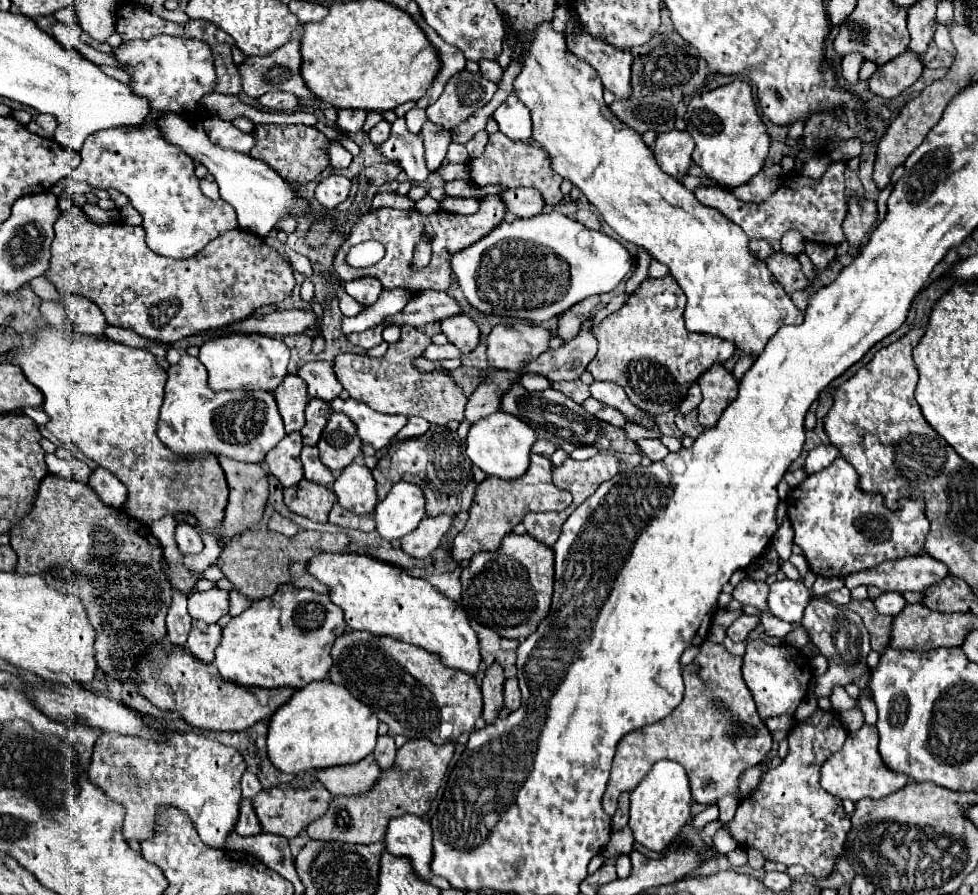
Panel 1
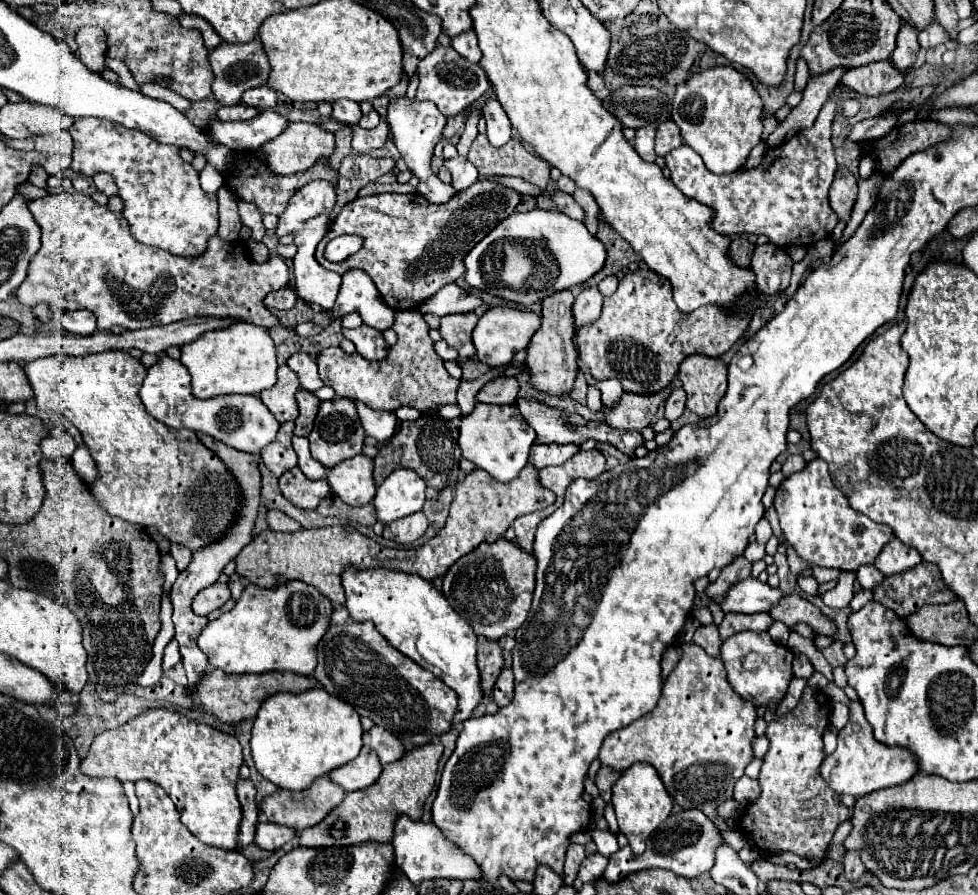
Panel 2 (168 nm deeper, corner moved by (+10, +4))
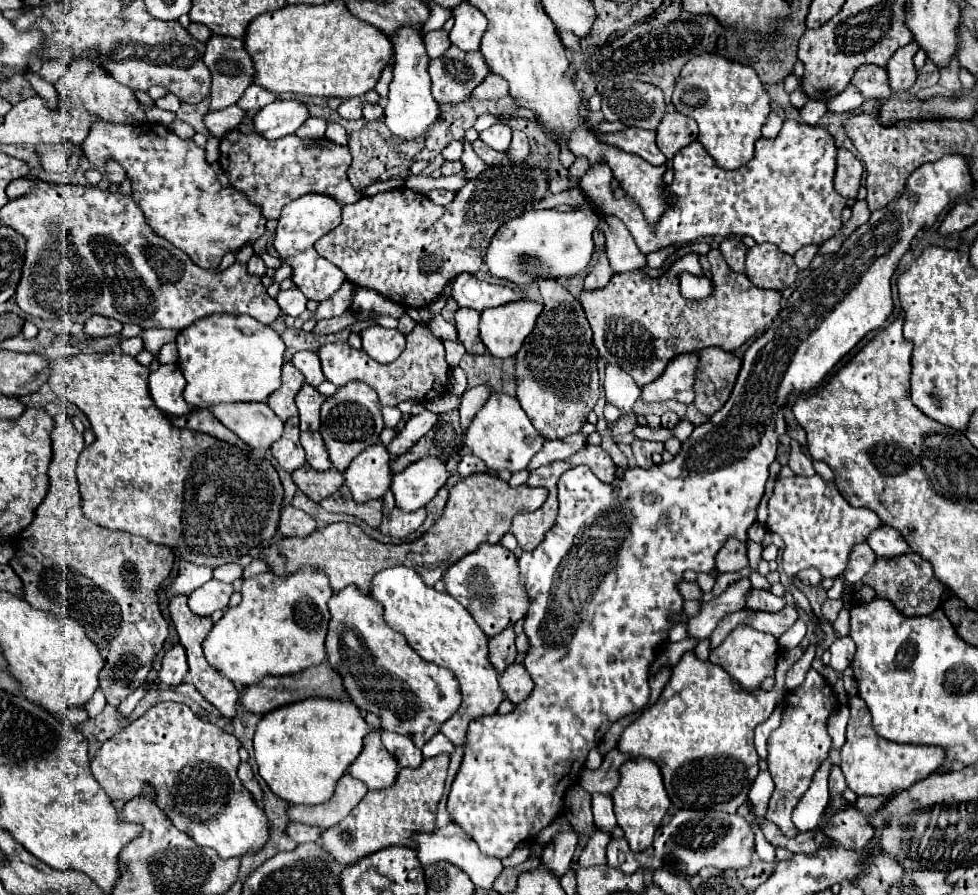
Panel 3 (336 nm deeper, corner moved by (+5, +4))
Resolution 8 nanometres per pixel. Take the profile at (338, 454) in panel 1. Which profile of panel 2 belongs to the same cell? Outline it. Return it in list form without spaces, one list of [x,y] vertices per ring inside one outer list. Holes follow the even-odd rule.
[[[337,397],[333,401],[323,401],[321,403],[315,425],[313,425],[313,431],[309,433],[313,459],[323,463],[327,469],[331,469],[337,463],[359,455],[361,449],[363,449],[363,441],[365,441],[365,431],[359,425],[357,411],[355,411],[355,405],[353,405],[351,399]]]

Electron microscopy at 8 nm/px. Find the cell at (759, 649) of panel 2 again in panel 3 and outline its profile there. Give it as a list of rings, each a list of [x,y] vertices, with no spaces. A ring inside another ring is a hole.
[[[738,625],[712,653],[710,653],[710,661],[720,665],[722,669],[726,669],[726,673],[730,673],[742,687],[746,687],[748,691],[760,687],[760,683],[766,677],[774,677],[774,669],[780,657],[780,649],[778,649],[778,641],[768,635],[768,633],[760,633],[748,625]]]

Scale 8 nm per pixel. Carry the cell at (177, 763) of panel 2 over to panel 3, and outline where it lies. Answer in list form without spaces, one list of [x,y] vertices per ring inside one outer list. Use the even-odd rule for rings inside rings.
[[[158,703],[142,717],[132,721],[126,729],[108,739],[92,759],[90,767],[96,781],[112,799],[134,799],[142,793],[144,783],[152,785],[156,793],[154,801],[166,811],[174,827],[190,835],[200,847],[212,847],[218,857],[230,859],[244,857],[246,853],[258,853],[270,839],[270,823],[266,813],[256,805],[254,797],[250,795],[250,791],[246,791],[236,775],[240,765],[238,749],[240,741],[234,735],[222,731],[214,723],[202,721],[192,713],[190,707],[180,703]]]

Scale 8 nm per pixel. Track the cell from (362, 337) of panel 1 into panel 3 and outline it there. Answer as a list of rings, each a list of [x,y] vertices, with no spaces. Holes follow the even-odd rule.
[[[372,325],[362,333],[362,349],[378,363],[394,361],[406,345],[406,337],[398,329]]]

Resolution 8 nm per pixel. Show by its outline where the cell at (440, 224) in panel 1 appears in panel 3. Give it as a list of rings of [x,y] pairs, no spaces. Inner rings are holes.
[[[506,163],[500,167],[488,167],[478,177],[470,179],[448,207],[434,205],[426,195],[410,191],[406,187],[376,193],[372,197],[362,197],[352,205],[342,207],[342,223],[324,235],[316,243],[316,251],[340,267],[346,273],[346,279],[354,285],[368,287],[388,297],[390,301],[402,307],[426,307],[446,287],[450,279],[468,271],[476,273],[482,267],[482,253],[490,245],[492,235],[514,217],[520,217],[532,205],[548,193],[548,175],[540,167]]]

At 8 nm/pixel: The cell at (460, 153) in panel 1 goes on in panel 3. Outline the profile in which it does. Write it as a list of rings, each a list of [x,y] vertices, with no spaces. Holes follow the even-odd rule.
[[[452,141],[442,149],[442,157],[450,159],[450,161],[458,161],[462,155],[462,143],[460,141]]]

